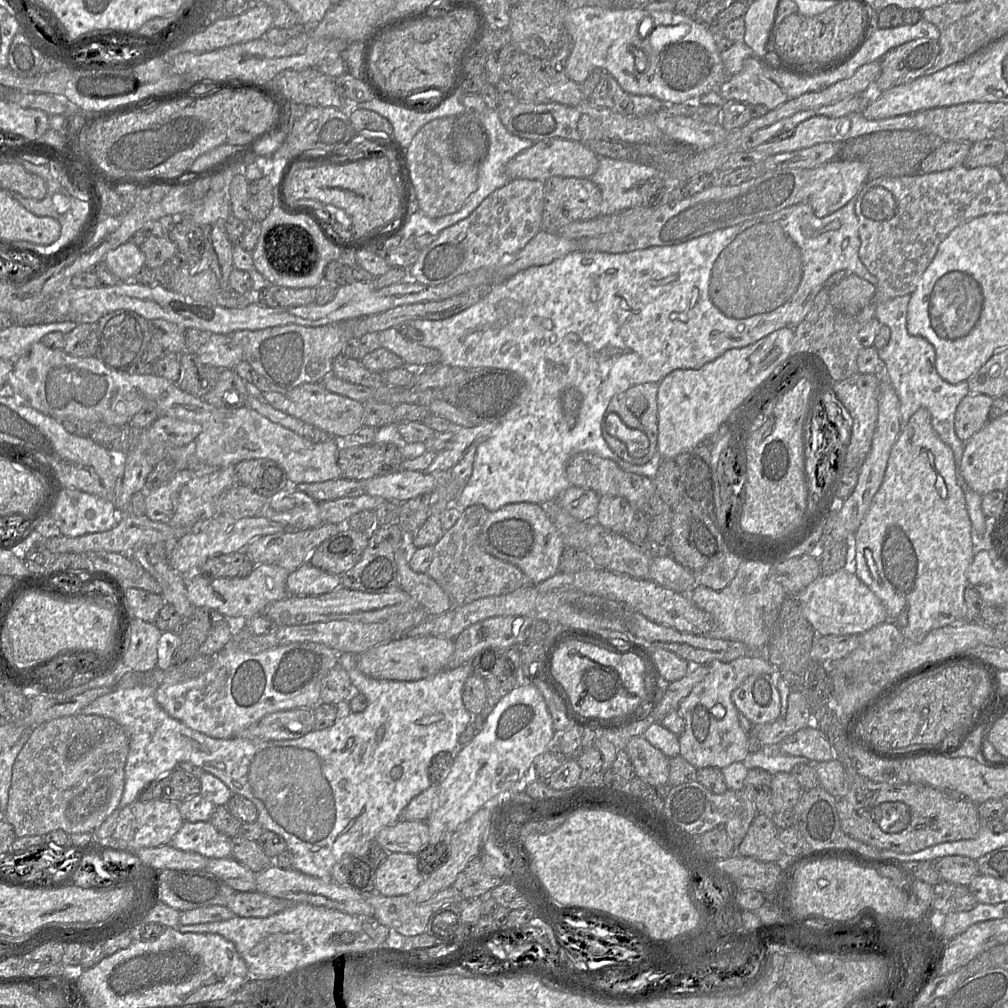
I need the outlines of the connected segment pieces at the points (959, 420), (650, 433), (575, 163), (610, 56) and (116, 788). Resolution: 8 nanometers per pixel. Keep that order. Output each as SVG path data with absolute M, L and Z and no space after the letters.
M969 393L960 401L955 412L954 428L962 441L968 441L986 424L993 401L993 397L982 393Z
M659 383L633 385L615 394L602 421L602 434L609 447L624 461L643 465L650 461L658 446L658 394Z
M549 139L534 143L506 164L506 175L511 179L546 182L552 177L590 178L598 169L599 156L586 144L566 139Z
M571 5L565 17L565 30L570 35L570 55L566 60L566 75L576 83L584 82L596 68L614 76L619 85L634 95L649 95L667 105L697 103L703 95L719 91L729 78L718 50L714 34L694 17L675 11L654 11L644 6L606 9L594 5Z
M77 713L34 727L13 764L8 804L2 817L13 826L17 838L43 836L58 829L69 835L95 831L121 801L129 747L123 727L104 716Z

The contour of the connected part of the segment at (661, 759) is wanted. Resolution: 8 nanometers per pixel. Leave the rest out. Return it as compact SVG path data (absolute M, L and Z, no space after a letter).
M643 736L632 737L625 750L634 767L635 776L650 786L663 786L668 783L669 759L653 747Z

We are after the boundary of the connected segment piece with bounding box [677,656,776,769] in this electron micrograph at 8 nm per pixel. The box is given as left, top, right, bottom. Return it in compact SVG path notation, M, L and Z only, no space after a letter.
M764 656L740 657L731 662L713 661L709 672L694 686L678 706L678 714L685 721L685 730L679 736L679 755L696 769L724 768L734 762L743 762L748 755L748 734L739 722L739 712L732 701L732 692L753 674L773 674L776 668Z

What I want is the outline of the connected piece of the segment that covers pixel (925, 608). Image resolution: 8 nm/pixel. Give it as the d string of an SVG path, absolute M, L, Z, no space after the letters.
M919 408L909 419L894 443L887 462L883 482L872 499L870 508L855 533L856 575L866 584L884 605L888 621L900 629L907 642L921 642L932 630L965 620L964 591L968 586L967 570L975 555L972 543L972 525L969 519L963 489L957 482L952 449L944 443L932 426L931 414L926 408Z

